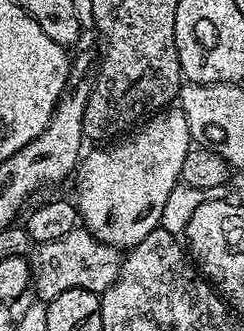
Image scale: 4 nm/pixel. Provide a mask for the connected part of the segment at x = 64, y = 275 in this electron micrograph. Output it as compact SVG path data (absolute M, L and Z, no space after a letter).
M77 227L55 243L42 243L37 246L36 258L30 263L33 270L33 292L44 303L74 288L101 294L111 287L122 263L123 256L119 248L100 242L83 227Z

